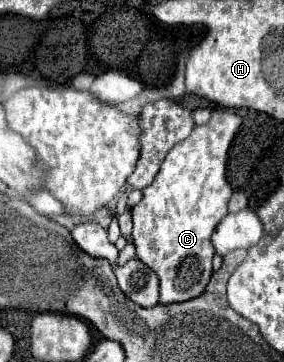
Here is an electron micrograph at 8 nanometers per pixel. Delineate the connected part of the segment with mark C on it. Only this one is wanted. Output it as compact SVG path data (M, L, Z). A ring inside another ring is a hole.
M215 109L209 123L199 125L193 133L175 145L171 153L165 157L161 171L155 181L143 189L143 199L133 207L133 243L137 247L137 257L149 265L159 281L161 281L161 297L159 303L179 303L199 297L209 283L211 277L211 259L215 255L213 245L209 241L217 223L227 215L227 203L231 197L231 185L225 177L225 163L229 145L241 125L241 117L229 109Z

